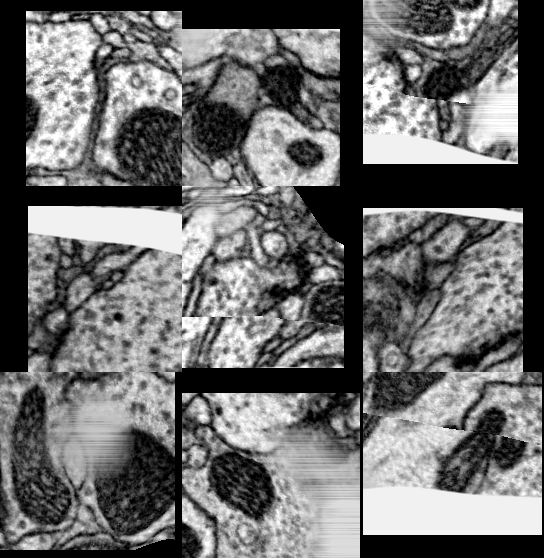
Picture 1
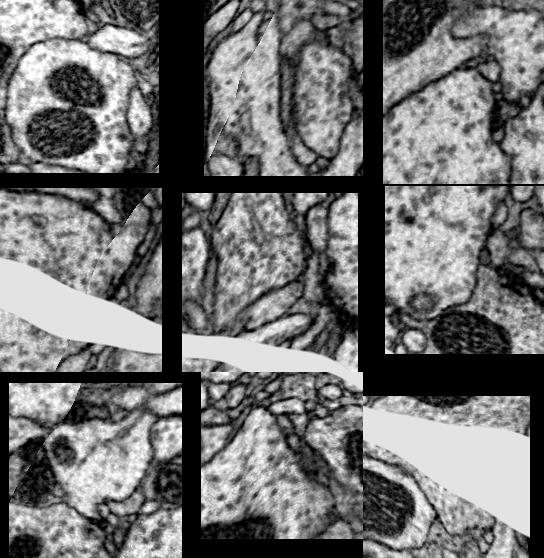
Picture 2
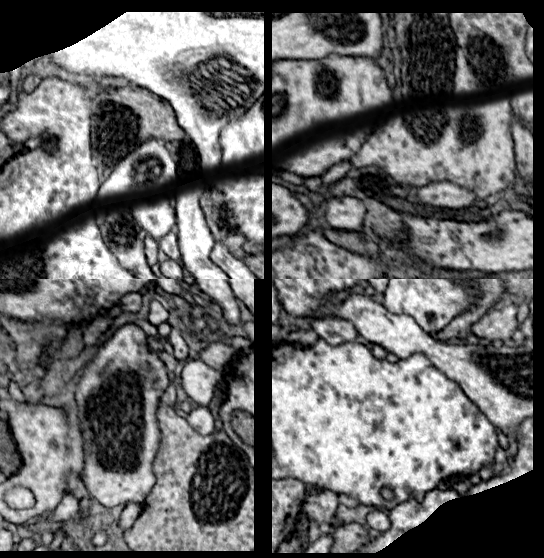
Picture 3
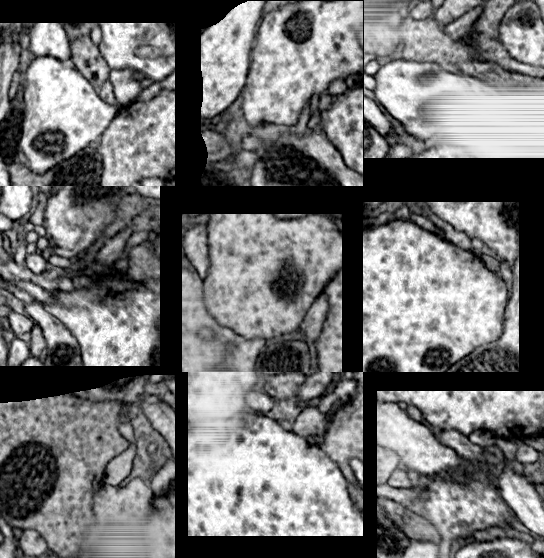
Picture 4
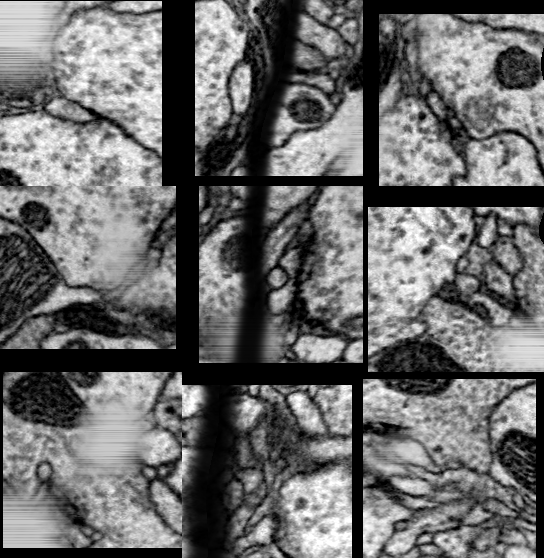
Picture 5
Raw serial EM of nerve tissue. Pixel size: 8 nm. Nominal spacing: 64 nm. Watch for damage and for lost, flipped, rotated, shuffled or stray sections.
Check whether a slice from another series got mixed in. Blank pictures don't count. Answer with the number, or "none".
none

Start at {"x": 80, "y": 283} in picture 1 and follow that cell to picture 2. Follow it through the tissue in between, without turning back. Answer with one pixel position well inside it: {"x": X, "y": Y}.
{"x": 317, "y": 217}

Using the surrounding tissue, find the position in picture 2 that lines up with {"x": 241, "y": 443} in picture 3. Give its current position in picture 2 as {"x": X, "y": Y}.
{"x": 438, "y": 310}

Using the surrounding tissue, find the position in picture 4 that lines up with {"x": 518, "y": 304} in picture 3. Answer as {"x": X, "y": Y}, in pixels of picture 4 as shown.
{"x": 437, "y": 18}

